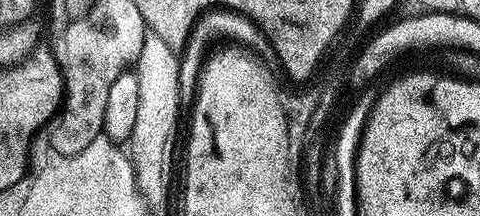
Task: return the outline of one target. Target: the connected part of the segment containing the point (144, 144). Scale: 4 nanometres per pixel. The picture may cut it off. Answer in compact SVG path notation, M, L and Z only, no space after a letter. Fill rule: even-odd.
M154 32L146 33L143 40L143 48L141 49L141 55L135 61L135 69L139 76L139 113L135 115L135 128L131 132L129 141L127 143L127 153L133 163L133 166L141 166L141 178L167 178L169 171L169 161L173 158L173 137L177 134L177 117L181 114L181 66L177 63L179 58L178 51L172 50L167 44L167 40L160 38L158 34Z

